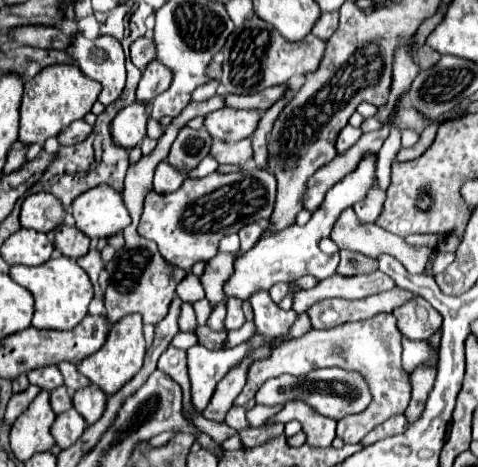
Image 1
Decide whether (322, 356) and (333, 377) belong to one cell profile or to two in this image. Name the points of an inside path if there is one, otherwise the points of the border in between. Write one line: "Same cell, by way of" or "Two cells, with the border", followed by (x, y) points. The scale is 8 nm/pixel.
Two cells, with the border (287, 374), (305, 376), (315, 369), (329, 367), (342, 368), (342, 370), (350, 372), (356, 371), (364, 377), (370, 392)

